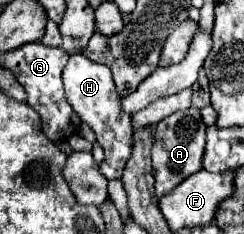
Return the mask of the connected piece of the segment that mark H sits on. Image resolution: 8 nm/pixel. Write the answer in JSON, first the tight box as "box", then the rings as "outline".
{"box":[63,54,133,180],"outline":[[[73,54],[73,56],[69,56],[69,62],[63,70],[63,84],[65,84],[65,96],[67,96],[69,104],[73,106],[73,110],[81,118],[81,122],[91,126],[97,142],[101,144],[101,148],[105,152],[105,160],[101,162],[99,170],[103,170],[103,176],[107,180],[121,178],[125,164],[133,152],[133,128],[131,128],[131,116],[123,114],[123,110],[119,110],[121,96],[115,90],[111,70],[107,70],[107,66],[103,66],[103,64],[91,62],[83,54]]]}

